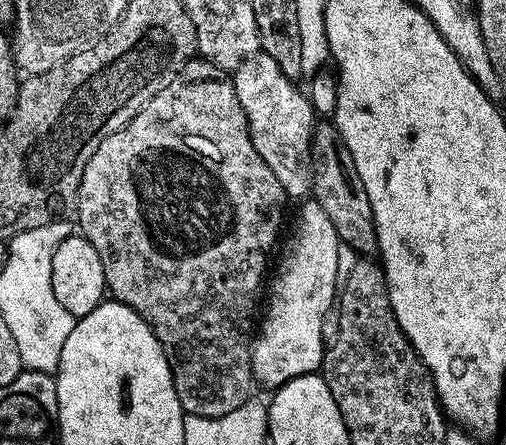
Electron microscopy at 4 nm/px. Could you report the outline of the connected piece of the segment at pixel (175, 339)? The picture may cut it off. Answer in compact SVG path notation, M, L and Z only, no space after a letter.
M193 57L182 69L177 70L171 78L165 81L164 86L155 94L144 107L141 108L136 115L131 118L127 124L118 132L114 132L110 136L106 136L106 140L99 145L98 152L94 152L94 156L90 158L90 164L86 164L84 175L80 181L80 193L74 207L75 213L80 213L80 226L78 222L79 233L90 244L94 244L94 248L100 254L102 260L102 268L104 269L104 285L107 293L113 299L122 304L126 304L134 312L138 312L138 316L142 316L142 320L146 320L146 324L154 332L154 336L162 344L162 348L168 354L168 363L172 369L172 379L174 380L174 388L176 395L180 401L181 408L185 414L193 414L194 416L206 416L207 418L217 418L218 416L226 416L226 412L234 412L234 408L242 408L242 404L249 401L248 394L254 387L254 379L252 376L252 343L254 341L254 322L252 326L252 317L256 314L256 293L260 290L260 277L264 274L264 269L268 266L268 253L272 250L272 245L276 242L276 237L280 234L280 221L284 218L284 202L286 203L286 195L282 184L278 184L278 176L274 176L274 172L270 172L270 164L266 164L266 160L262 160L262 156L258 156L258 148L254 148L252 137L248 131L248 121L246 120L246 112L242 112L242 104L238 100L238 92L234 88L229 71L219 70L213 62L205 62L203 58Z

